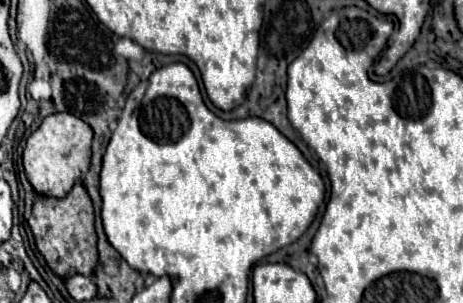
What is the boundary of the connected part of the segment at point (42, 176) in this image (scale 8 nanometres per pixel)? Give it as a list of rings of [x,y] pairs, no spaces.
[[[53,113],[43,119],[41,127],[31,133],[23,149],[23,167],[29,183],[41,195],[65,197],[77,179],[89,171],[93,129],[71,113]]]

